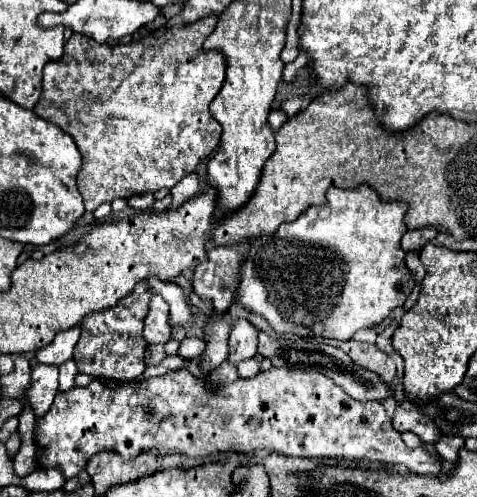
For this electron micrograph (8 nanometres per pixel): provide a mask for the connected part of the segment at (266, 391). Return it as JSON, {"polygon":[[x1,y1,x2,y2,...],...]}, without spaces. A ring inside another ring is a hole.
{"polygon":[[270,367,252,379,238,379,218,391,210,391,202,379,190,375,186,369,170,371,162,377,146,381,122,383,116,389,110,389,100,381,92,381,88,387,72,387,66,393,58,393,50,411,36,421,34,431,38,467,60,467,66,479,78,475,92,455,106,449,120,453,124,461,134,459,146,449,156,451,158,455,180,451,192,457,216,455,224,451,248,455,280,451,294,457,346,457,374,465,402,463,416,475,440,475,442,471,442,463,436,455,430,455,424,447,406,447,400,433,392,427,392,417,382,403,354,401,324,373,294,371,288,367]]}

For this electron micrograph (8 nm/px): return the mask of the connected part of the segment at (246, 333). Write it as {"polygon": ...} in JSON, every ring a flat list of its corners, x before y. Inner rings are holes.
{"polygon":[[240,319,230,333,230,357,228,361,232,365,236,365,238,361,250,359,256,355,256,347,258,347,258,329,248,323,246,319]]}

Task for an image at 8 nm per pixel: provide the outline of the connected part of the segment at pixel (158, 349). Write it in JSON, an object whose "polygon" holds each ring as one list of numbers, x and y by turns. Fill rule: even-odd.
{"polygon":[[148,345,146,349,146,365,156,365,166,357,162,345]]}

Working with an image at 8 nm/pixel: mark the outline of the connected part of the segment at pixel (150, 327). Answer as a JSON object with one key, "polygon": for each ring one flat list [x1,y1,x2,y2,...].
{"polygon":[[154,295,150,301,150,311,144,319,144,339,148,343,166,343,172,337,168,305,160,295]]}

